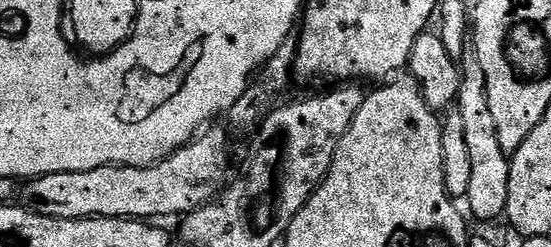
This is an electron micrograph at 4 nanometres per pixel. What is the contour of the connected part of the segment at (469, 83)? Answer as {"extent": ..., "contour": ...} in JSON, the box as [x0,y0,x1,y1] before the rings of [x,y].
{"extent":[456,44,510,223],"contour":[[[466,44],[460,54],[460,69],[462,71],[462,83],[456,108],[460,112],[462,123],[464,123],[464,141],[468,143],[468,153],[472,163],[472,176],[468,183],[468,192],[465,201],[470,202],[470,210],[478,217],[479,223],[494,222],[501,219],[506,212],[508,204],[508,180],[510,179],[510,158],[500,148],[500,136],[496,136],[496,120],[492,117],[492,108],[488,108],[488,88],[486,87],[486,73],[482,71],[482,65],[478,59],[478,53],[473,44]]]}

